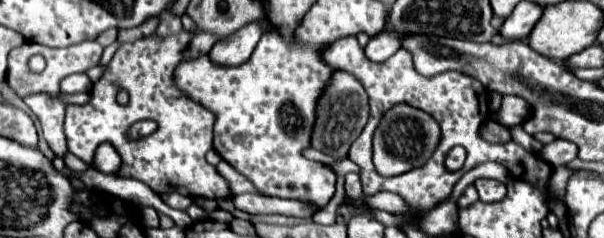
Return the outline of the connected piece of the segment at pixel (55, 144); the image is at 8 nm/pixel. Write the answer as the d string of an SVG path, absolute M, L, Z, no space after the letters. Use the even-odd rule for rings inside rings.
M89 92L72 95L62 93L57 98L49 96L49 94L33 94L33 96L25 98L25 104L39 118L43 136L55 156L63 158L69 152L65 132L63 132L63 118L65 118L67 104L82 105L87 103L90 98L91 93Z

